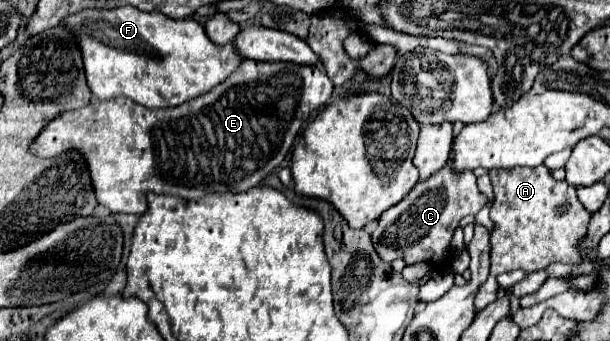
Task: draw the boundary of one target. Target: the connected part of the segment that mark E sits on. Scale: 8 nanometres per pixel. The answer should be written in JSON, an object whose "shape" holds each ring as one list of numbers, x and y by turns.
{"shape":[[243,59,239,69,223,83,179,107,151,111,127,97,115,97,109,101,93,99,81,109,65,111,39,133,31,143,31,151,39,157,55,157,67,149,81,151,91,171,97,201,113,213,143,215,147,211,147,193,199,199,207,193,243,193,257,187,281,165,311,109,323,105,331,91,333,83,319,67]]}

